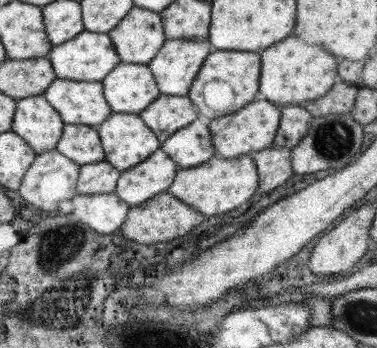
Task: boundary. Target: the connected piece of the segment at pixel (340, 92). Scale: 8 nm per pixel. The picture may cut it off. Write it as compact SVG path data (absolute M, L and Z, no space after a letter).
M341 81L326 95L318 100L307 101L306 108L315 117L329 114L351 114L355 111L360 87L349 82Z

